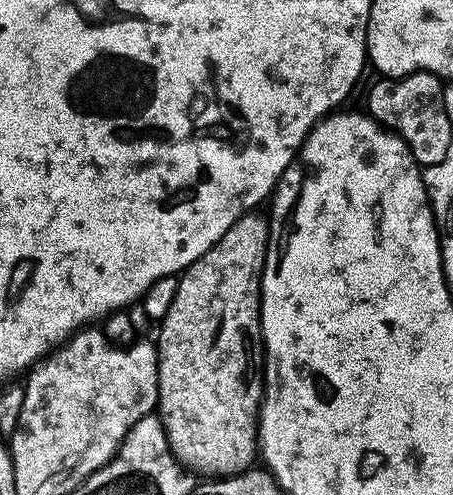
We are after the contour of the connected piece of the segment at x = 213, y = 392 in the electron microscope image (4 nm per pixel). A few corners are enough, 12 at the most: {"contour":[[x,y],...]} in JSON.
{"contour":[[269,219],[180,274],[157,400],[182,466],[259,453]]}

